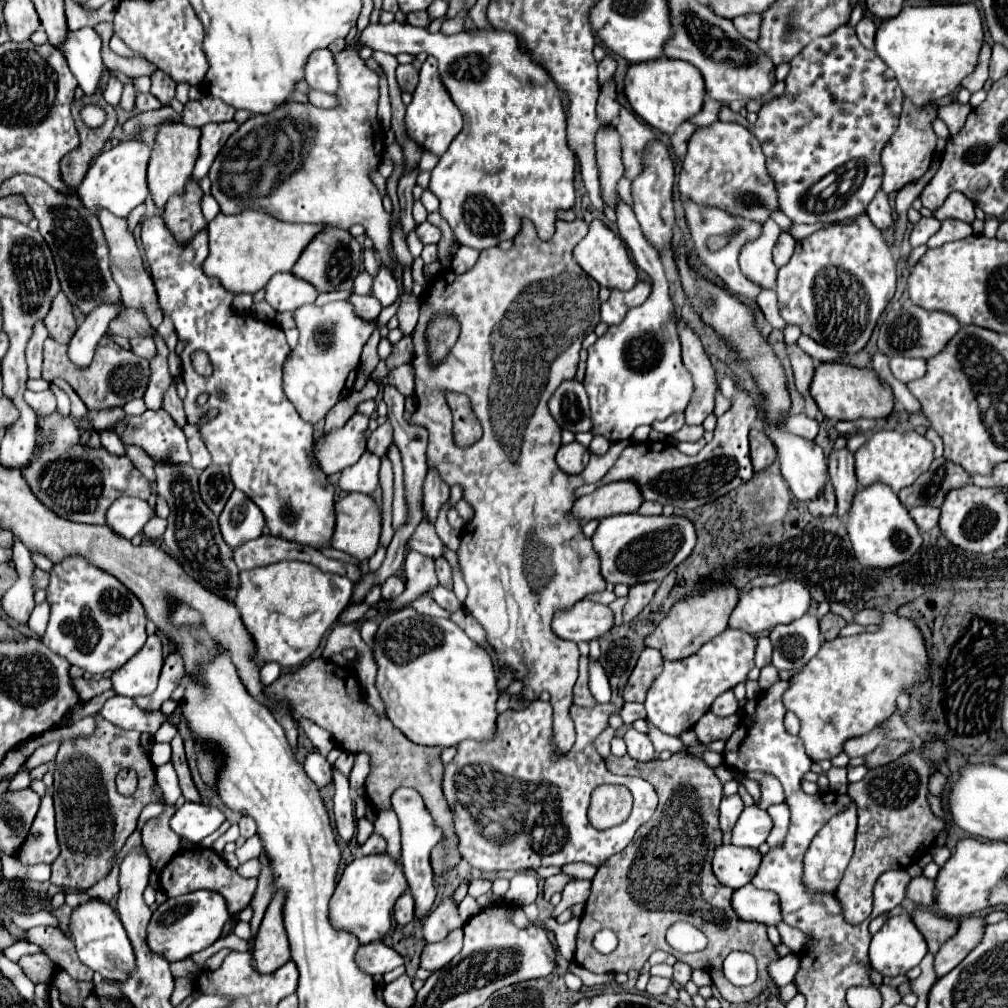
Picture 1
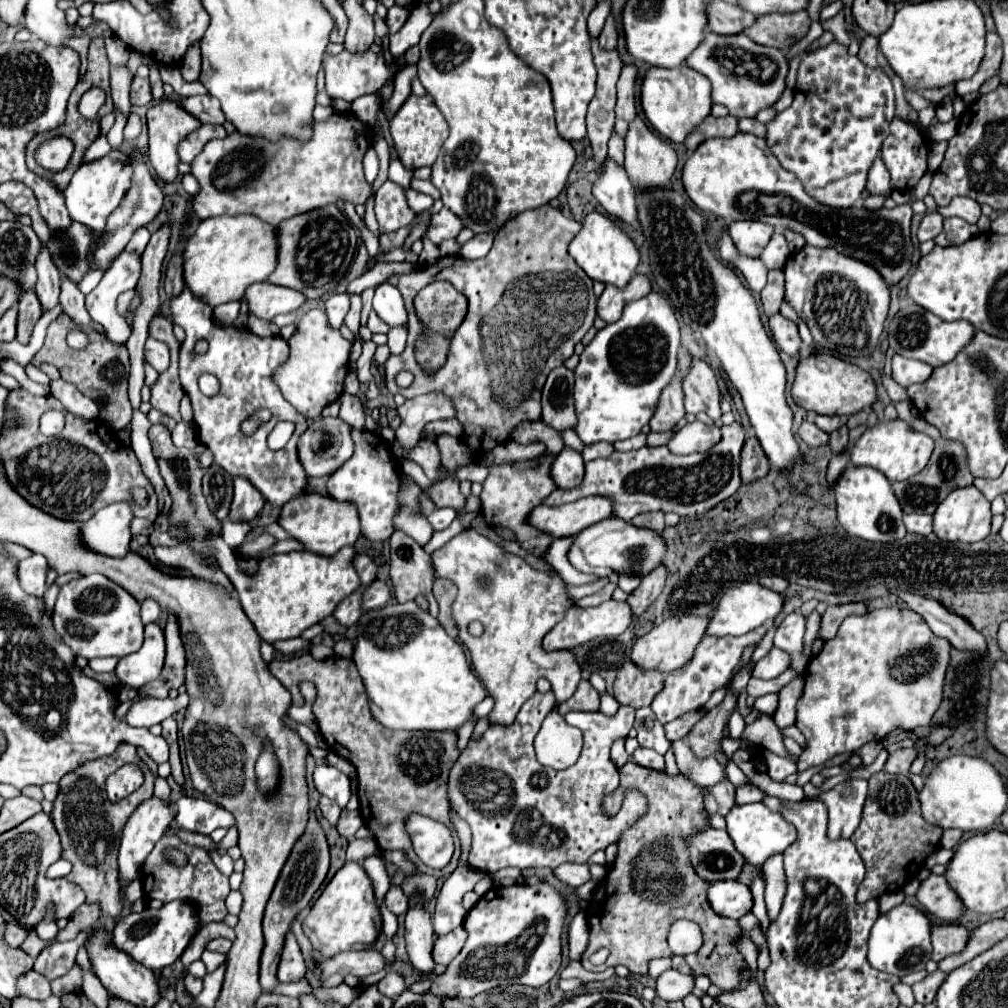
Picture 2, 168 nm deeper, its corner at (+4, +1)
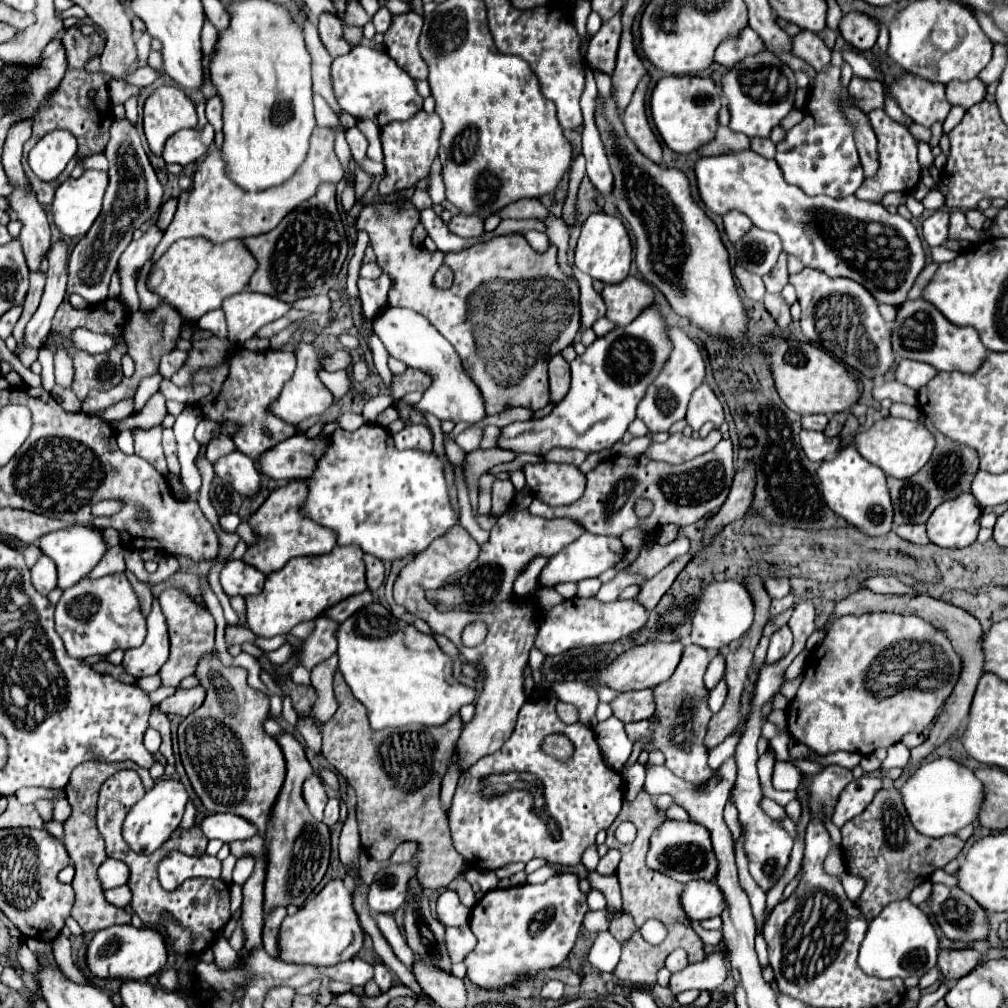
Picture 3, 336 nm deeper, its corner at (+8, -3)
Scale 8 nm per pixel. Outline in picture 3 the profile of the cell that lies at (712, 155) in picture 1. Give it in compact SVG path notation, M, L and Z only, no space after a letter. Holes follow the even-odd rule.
M741 151L735 155L715 155L715 157L701 157L695 165L697 175L697 187L703 203L707 209L711 209L717 215L725 215L729 209L739 209L747 217L751 217L753 225L773 231L781 237L783 251L789 255L795 255L805 267L819 269L827 277L847 277L855 283L863 285L871 295L875 295L877 303L887 303L899 307L903 301L907 301L907 293L913 287L917 275L925 267L925 251L921 245L921 239L913 227L911 221L903 219L901 215L891 215L881 203L871 203L857 199L855 195L849 195L845 199L833 199L833 197L809 197L799 187L789 185L783 179L781 167L773 159L763 159L761 155L755 155L753 151ZM869 223L879 223L879 229L875 235L869 235Z

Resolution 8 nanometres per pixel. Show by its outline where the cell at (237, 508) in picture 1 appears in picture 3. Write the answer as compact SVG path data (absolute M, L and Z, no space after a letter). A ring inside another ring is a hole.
M237 449L231 451L229 455L217 459L213 463L213 469L215 469L215 475L229 475L229 483L243 497L253 497L259 491L261 475L259 475L255 463Z

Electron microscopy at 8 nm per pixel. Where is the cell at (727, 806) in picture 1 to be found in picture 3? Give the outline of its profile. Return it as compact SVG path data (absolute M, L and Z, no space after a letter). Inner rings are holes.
M687 645L683 649L681 661L665 683L657 685L653 689L655 697L655 713L653 719L645 721L635 721L627 723L625 731L627 737L635 743L641 737L649 737L651 741L643 745L643 751L661 751L665 755L665 767L673 771L677 777L691 777L691 783L703 783L703 779L711 779L715 771L707 767L707 749L703 745L705 733L707 733L707 723L711 719L711 711L707 705L709 699L709 689L703 683L703 675L709 665L709 651L697 645Z

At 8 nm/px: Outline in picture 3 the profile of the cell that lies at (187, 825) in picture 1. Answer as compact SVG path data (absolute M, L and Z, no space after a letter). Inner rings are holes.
M233 813L207 815L203 819L201 827L209 839L221 839L223 843L245 841L245 839L251 839L253 835L259 833L259 829L253 823L249 823L247 819L233 815Z

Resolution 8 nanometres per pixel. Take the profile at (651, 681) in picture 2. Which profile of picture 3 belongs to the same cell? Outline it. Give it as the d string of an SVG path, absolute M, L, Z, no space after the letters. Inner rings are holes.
M643 689L637 693L619 693L617 699L611 703L611 709L619 721L631 723L651 717L655 711L655 701L651 689Z

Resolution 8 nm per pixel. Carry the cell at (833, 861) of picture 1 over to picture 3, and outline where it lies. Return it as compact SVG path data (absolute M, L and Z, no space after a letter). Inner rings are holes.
M861 777L861 779L853 779L841 793L837 805L835 805L835 813L833 813L833 821L837 827L841 827L847 819L853 819L853 815L859 815L875 797L875 793L883 787L883 781L879 777Z

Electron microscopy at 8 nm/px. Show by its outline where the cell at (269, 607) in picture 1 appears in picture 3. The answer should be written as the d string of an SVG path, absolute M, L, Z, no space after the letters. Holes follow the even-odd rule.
M357 545L335 547L327 555L295 557L279 571L267 575L261 595L249 595L247 601L247 627L257 637L287 635L297 623L315 619L319 611L333 607L341 599L367 591L363 551Z

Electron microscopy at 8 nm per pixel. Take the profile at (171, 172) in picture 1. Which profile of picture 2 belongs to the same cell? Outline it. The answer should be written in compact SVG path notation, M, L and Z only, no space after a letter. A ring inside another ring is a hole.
M177 103L153 105L147 111L149 161L163 183L173 183L179 175L179 143L201 123L187 115Z

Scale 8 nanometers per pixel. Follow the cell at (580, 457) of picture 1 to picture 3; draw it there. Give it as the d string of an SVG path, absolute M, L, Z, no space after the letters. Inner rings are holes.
M539 463L525 465L527 485L535 499L551 507L571 505L585 491L585 475L567 463Z

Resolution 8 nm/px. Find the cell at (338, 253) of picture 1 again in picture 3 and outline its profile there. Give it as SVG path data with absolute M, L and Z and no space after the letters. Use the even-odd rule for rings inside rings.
M325 183L319 191L283 217L269 233L247 237L243 245L257 261L257 269L249 281L249 289L293 303L295 299L327 293L337 285L337 275L347 257L349 245L345 239L341 215L335 201L335 185Z

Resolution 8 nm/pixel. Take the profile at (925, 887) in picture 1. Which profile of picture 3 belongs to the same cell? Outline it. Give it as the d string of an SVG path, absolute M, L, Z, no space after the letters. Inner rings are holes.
M937 883L929 905L947 939L971 943L989 937L987 911L959 887L951 889Z

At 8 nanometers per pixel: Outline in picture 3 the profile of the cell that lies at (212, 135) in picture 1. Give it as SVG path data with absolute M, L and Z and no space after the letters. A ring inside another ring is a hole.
M207 125L201 133L193 129L183 129L171 135L163 147L163 159L165 163L179 163L179 165L189 165L201 159L209 145L213 141L213 127Z

